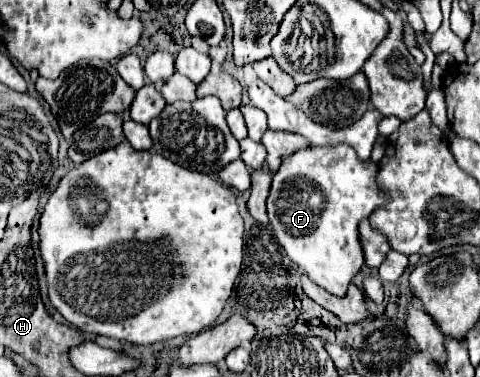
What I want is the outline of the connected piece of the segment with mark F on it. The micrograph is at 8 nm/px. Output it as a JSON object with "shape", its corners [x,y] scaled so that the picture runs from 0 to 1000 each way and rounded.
{"shape":[[[727,385],[698,390],[640,390],[602,411],[581,454],[569,464],[565,512],[556,523],[556,565],[565,581],[565,602],[573,613],[577,645],[594,660],[602,687],[623,703],[660,756],[681,767],[685,777],[715,788],[731,735],[756,703],[756,666],[748,645],[744,597],[752,581],[765,581],[777,554],[802,544],[806,523],[785,501],[781,485],[785,438],[769,427],[748,427],[740,401]]]}

